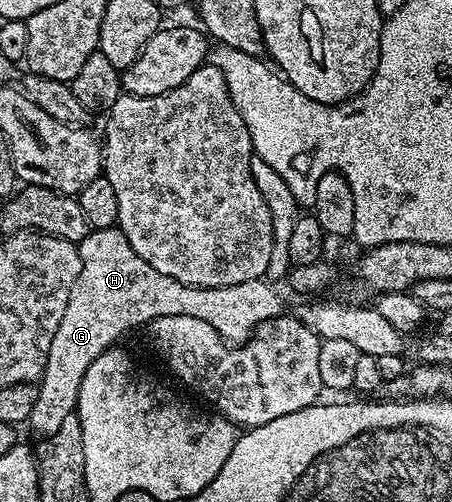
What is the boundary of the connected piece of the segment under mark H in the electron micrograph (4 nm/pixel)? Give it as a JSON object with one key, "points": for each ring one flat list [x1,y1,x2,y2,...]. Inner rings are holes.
{"points":[[117,226,106,230,90,229,89,235,77,246,81,257,79,276,71,288,71,296,67,296,67,306,97,306,97,314,93,318,113,318,113,326,117,326,117,334,124,339,136,326,148,327,159,316,195,316,195,320,203,320,219,332,219,336,230,344,249,341,259,324,279,317,283,312,281,298,277,295,278,288,272,281,265,278,247,280,243,284,231,284,227,288,195,288,187,284,179,284,179,280,171,280,171,276,163,276,163,272,155,272,131,244,127,244,127,236]]}

